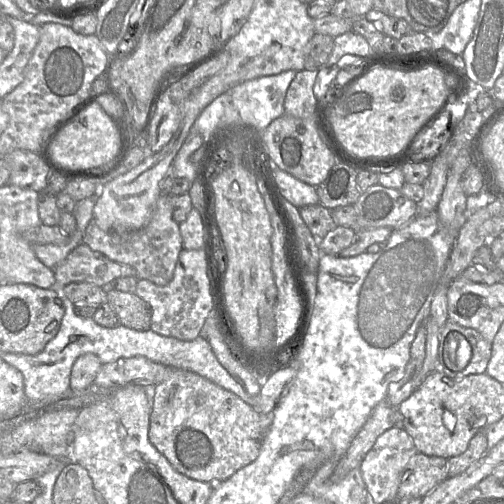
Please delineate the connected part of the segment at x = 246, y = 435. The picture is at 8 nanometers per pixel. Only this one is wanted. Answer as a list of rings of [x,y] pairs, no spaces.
[[[170,369],[168,377],[153,387],[152,398],[148,439],[179,473],[215,484],[228,479],[259,455],[263,434],[257,410],[208,379],[191,371]]]

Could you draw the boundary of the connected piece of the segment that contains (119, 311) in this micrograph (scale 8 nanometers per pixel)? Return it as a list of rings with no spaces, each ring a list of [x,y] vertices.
[[[112,289],[106,292],[107,302],[116,312],[120,325],[145,331],[150,329],[151,308],[136,293]]]

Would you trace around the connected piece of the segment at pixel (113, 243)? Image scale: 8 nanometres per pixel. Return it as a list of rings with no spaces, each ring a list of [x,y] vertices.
[[[160,195],[152,217],[144,227],[122,233],[106,232],[92,219],[86,227],[82,242],[113,261],[132,266],[136,270],[137,279],[164,286],[172,280],[179,254],[184,249],[179,224],[173,219],[172,213],[170,196]]]

